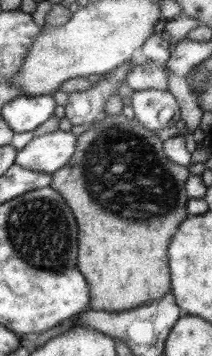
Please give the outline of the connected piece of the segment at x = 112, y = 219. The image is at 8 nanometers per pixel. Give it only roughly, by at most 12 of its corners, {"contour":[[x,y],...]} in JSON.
{"contour":[[123,113],[50,187],[80,222],[92,310],[170,293],[187,166]]}

